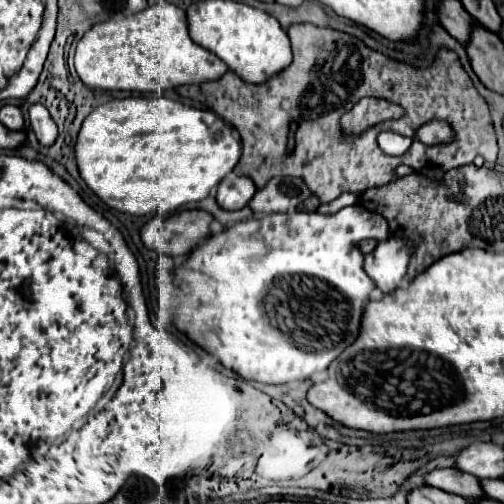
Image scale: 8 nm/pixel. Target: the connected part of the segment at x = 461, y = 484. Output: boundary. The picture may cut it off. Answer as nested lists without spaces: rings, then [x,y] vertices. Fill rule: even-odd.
[[[435,468],[435,470],[425,474],[425,482],[429,486],[441,488],[441,490],[457,494],[457,496],[463,496],[467,500],[483,496],[479,480],[467,472],[457,470],[457,468]]]

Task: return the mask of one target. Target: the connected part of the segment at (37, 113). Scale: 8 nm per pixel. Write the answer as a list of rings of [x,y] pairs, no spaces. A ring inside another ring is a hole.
[[[31,104],[31,128],[43,146],[49,146],[57,138],[57,126],[43,104]]]

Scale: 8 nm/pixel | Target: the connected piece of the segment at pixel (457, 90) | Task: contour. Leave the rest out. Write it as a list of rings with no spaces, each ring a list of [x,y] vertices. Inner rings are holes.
[[[291,24],[287,36],[291,40],[293,60],[267,82],[249,84],[227,70],[213,82],[177,88],[179,96],[203,104],[237,128],[243,140],[243,160],[233,172],[251,178],[257,188],[263,188],[275,176],[299,176],[311,190],[317,190],[321,202],[329,202],[343,192],[359,194],[389,184],[395,180],[393,170],[399,164],[423,172],[429,180],[439,180],[449,168],[471,164],[475,156],[483,156],[485,162],[497,160],[497,138],[487,102],[475,90],[453,50],[439,48],[431,66],[415,68],[375,52],[359,38],[333,28]],[[363,96],[385,98],[399,104],[405,112],[401,118],[379,122],[363,134],[347,134],[341,130],[339,120]],[[431,120],[447,122],[453,130],[453,140],[435,146],[419,144],[415,132]],[[291,122],[297,124],[295,148],[287,152]],[[381,130],[393,130],[413,138],[409,152],[405,156],[385,156],[377,146],[377,134]]]

